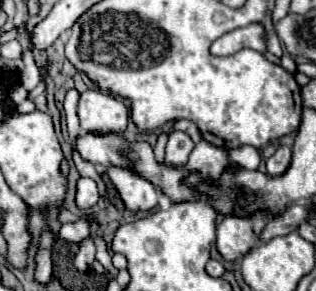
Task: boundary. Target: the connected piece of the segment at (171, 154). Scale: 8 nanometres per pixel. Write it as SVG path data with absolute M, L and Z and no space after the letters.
M181 131L169 133L167 149L165 149L165 165L167 167L183 167L189 159L189 153L193 149L193 141L189 135Z

